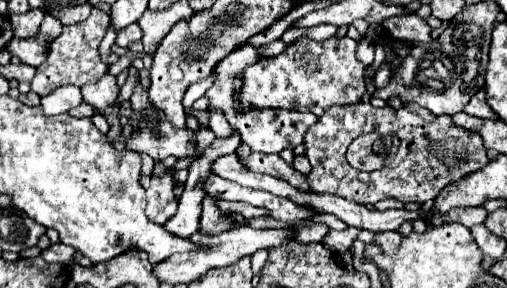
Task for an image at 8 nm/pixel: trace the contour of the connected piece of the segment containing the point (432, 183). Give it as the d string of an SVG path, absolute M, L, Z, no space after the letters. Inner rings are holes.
M366 102L332 106L306 132L304 144L306 158L312 166L312 172L308 174L312 192L328 192L364 206L372 206L386 198L396 198L404 204L430 202L448 184L488 164L486 148L476 132L456 126L452 116L432 116L432 112L418 104L404 104L402 108L374 108ZM374 130L384 136L392 136L392 148L380 170L360 172L346 162L346 148L356 136Z

